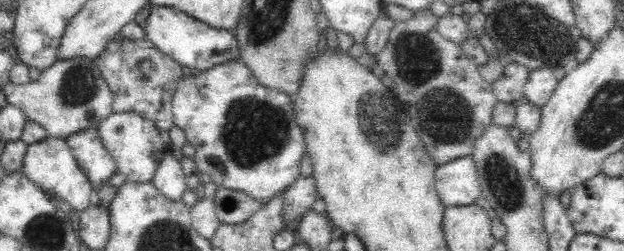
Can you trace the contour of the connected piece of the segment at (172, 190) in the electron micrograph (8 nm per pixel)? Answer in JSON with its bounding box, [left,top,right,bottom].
[153,149,187,201]

